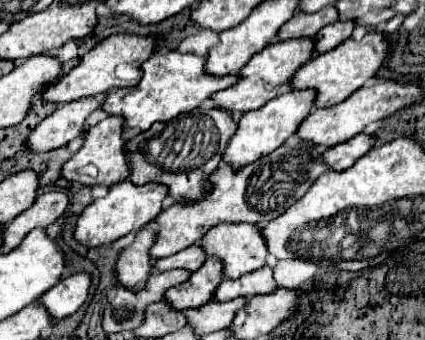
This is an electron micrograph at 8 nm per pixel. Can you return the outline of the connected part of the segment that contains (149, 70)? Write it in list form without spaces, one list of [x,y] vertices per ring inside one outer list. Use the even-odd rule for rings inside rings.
[[[167,51],[163,55],[157,53],[141,65],[143,77],[139,85],[131,89],[109,91],[101,109],[109,111],[111,115],[123,115],[127,129],[139,127],[141,131],[147,131],[157,121],[169,121],[181,113],[189,113],[197,109],[203,101],[213,97],[213,93],[227,89],[239,81],[239,75],[217,77],[207,73],[205,63],[207,57],[199,57],[195,53],[177,53],[177,51]]]

